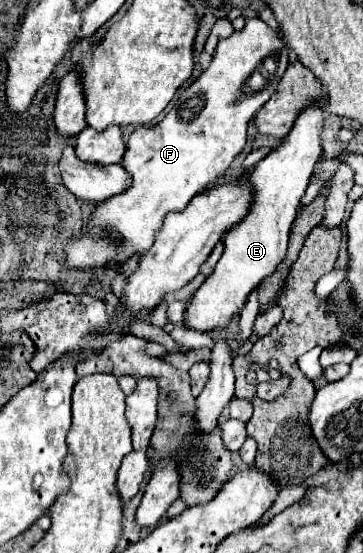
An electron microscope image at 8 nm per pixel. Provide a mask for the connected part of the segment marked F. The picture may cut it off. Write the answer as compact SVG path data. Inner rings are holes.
M249 17L241 31L219 41L211 65L175 97L167 117L155 127L135 129L123 157L123 167L133 175L133 185L127 193L99 203L87 231L67 245L67 265L95 267L107 261L121 263L133 253L145 253L153 245L155 233L161 229L167 213L183 211L197 193L215 187L225 177L231 161L243 151L249 121L275 93L289 65L285 51L279 33L259 17ZM267 57L271 57L277 67L271 75L265 73L265 87L243 93L249 77L255 69L263 67ZM109 233L123 239L119 247L107 239Z

